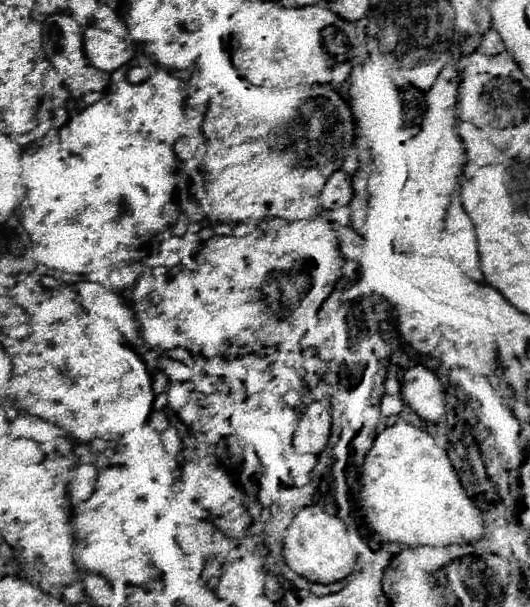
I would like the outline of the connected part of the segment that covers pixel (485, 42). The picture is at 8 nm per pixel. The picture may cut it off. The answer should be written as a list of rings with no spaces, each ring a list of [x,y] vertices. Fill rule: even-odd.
[[[488,30],[488,32],[482,36],[482,42],[480,42],[478,50],[480,50],[480,52],[486,52],[486,54],[502,54],[502,52],[504,52],[504,44],[502,44],[502,38],[498,36],[498,32]]]

